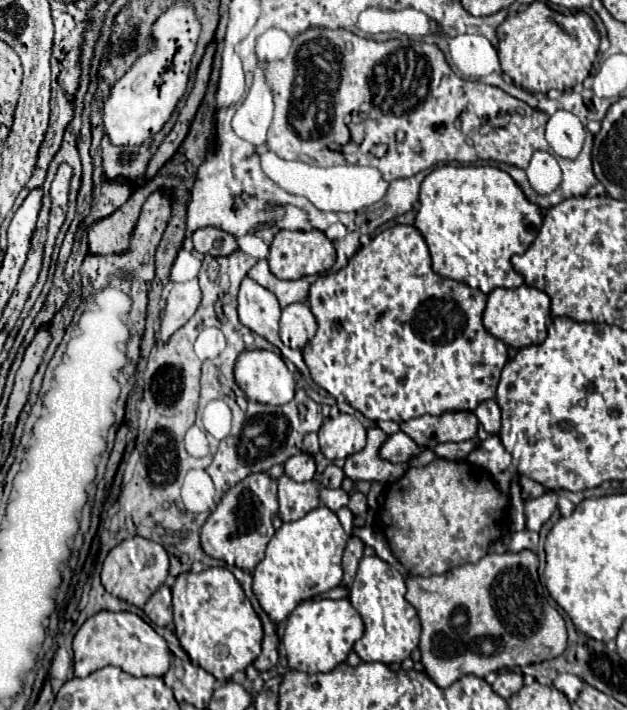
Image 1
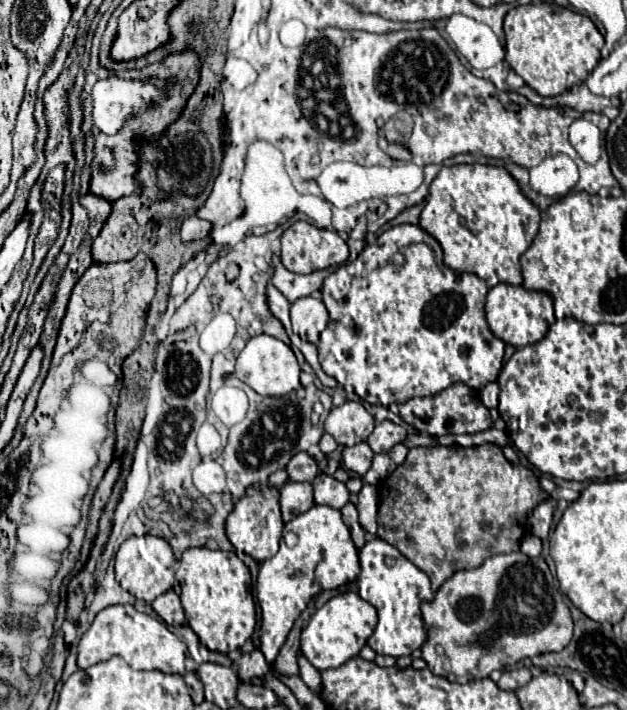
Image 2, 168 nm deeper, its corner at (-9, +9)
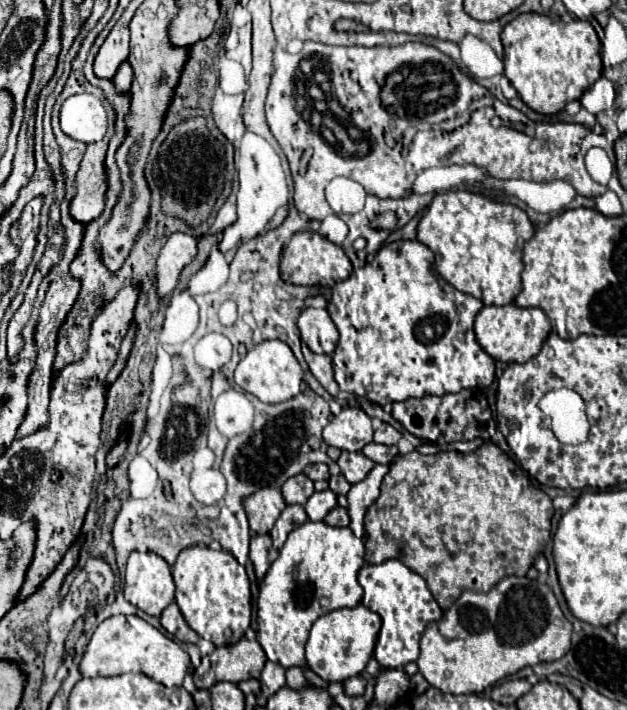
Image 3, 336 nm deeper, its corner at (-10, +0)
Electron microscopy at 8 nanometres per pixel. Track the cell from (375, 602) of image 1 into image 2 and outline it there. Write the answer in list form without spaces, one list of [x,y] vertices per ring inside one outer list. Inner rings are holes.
[[[381,539],[365,543],[365,547],[359,551],[359,561],[361,561],[361,575],[357,581],[359,595],[361,599],[371,603],[379,613],[379,623],[373,635],[367,639],[367,645],[375,653],[389,655],[395,659],[401,655],[411,655],[427,639],[423,617],[419,611],[419,605],[423,601],[433,601],[433,591],[427,573],[421,571],[417,565],[413,565],[407,557],[403,557],[393,545]]]

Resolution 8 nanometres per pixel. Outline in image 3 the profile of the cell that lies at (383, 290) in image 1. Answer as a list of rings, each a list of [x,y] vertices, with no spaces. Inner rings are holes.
[[[398,240],[398,242],[390,242],[386,246],[382,246],[374,260],[368,262],[364,268],[354,270],[346,280],[332,284],[330,288],[330,298],[328,298],[328,312],[330,318],[334,320],[338,332],[340,332],[340,340],[338,340],[338,348],[332,354],[332,370],[334,370],[334,380],[338,382],[340,390],[344,392],[352,392],[364,400],[368,400],[370,404],[376,406],[386,406],[386,404],[394,404],[394,402],[402,402],[408,398],[422,398],[422,396],[430,396],[430,394],[448,394],[448,392],[460,392],[466,388],[488,388],[494,378],[496,378],[496,362],[490,354],[486,354],[486,350],[478,344],[476,336],[474,336],[474,318],[480,312],[480,308],[484,306],[482,300],[460,292],[456,288],[452,288],[452,300],[446,298],[446,292],[442,290],[438,276],[434,272],[434,252],[424,246],[418,240]]]

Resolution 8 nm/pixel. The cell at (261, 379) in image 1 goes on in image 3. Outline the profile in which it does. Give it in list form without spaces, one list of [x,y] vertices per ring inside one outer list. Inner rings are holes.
[[[266,340],[262,344],[256,344],[252,350],[248,350],[248,354],[240,360],[240,364],[236,366],[234,382],[244,392],[254,394],[262,402],[280,404],[280,402],[294,398],[300,392],[302,368],[300,368],[300,364],[288,344],[284,344],[282,340]]]

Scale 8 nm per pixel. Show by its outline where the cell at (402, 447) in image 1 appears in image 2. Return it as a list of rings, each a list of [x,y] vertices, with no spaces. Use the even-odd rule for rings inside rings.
[[[385,419],[385,421],[375,425],[375,431],[369,435],[367,443],[373,449],[373,453],[385,453],[393,445],[401,443],[405,437],[407,437],[407,431],[401,425]]]

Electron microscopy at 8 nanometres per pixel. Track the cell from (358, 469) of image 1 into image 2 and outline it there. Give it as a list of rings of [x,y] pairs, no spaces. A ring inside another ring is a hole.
[[[357,443],[353,447],[345,447],[343,449],[343,467],[349,469],[349,471],[355,471],[359,475],[365,475],[371,467],[371,461],[373,461],[373,451],[367,443]]]

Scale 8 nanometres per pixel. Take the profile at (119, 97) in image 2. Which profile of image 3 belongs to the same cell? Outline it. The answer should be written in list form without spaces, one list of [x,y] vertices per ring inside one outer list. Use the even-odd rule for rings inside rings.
[[[76,94],[62,104],[60,126],[70,138],[90,144],[106,136],[108,116],[98,98],[92,94]]]

